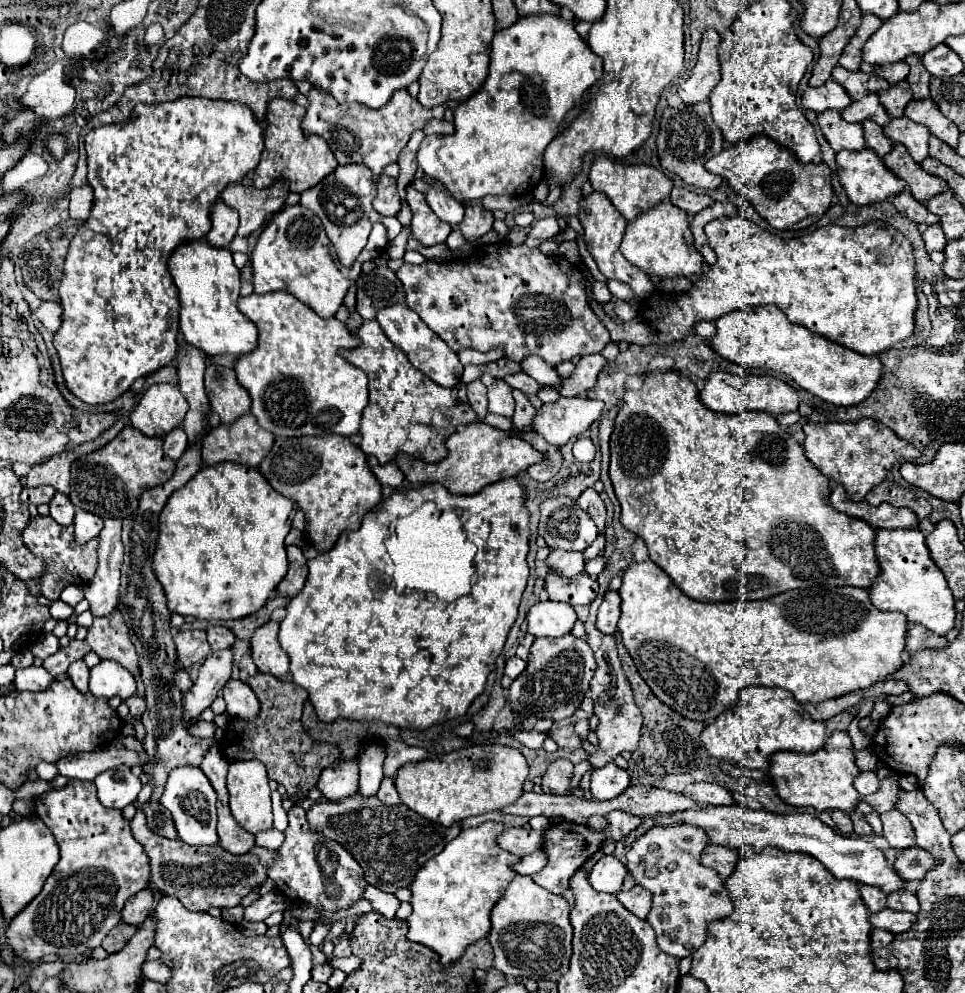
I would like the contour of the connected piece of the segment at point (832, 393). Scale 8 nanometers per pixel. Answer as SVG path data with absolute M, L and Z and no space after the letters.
M752 306L728 312L716 320L716 334L708 340L710 348L740 366L780 370L810 394L836 406L860 404L876 388L882 376L878 356L864 356L846 346L790 324L778 306Z

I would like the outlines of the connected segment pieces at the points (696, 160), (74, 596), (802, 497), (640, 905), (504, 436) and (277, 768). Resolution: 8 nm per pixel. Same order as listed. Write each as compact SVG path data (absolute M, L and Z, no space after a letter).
M698 102L698 104L682 104L680 108L666 108L660 124L660 136L656 140L658 158L664 170L680 176L686 184L700 186L700 188L718 188L722 184L722 178L716 174L710 174L704 164L708 158L720 154L724 150L724 138L720 128L712 120L710 104Z
M74 584L66 586L66 588L62 590L62 596L60 596L60 600L64 600L64 602L70 604L70 606L76 606L82 598L84 598L82 588L80 588L80 586L74 586Z
M674 370L650 372L644 378L642 390L638 392L628 390L624 394L624 406L616 416L616 426L610 438L610 480L622 506L620 522L624 524L624 528L628 528L646 542L650 560L654 560L674 580L674 584L692 600L698 602L764 600L788 590L810 586L858 586L868 590L880 576L878 574L880 566L874 552L876 530L870 524L862 522L860 518L842 514L830 506L828 478L816 472L816 468L804 456L804 448L776 422L776 418L766 412L742 412L742 414L712 412L700 402L698 388L694 386L694 382L688 380L686 376L678 376Z
M638 884L632 890L628 890L628 892L618 892L616 898L624 904L624 908L628 908L638 918L646 918L648 912L650 912L652 894L646 888L638 886Z
M470 422L470 424L458 426L458 430L448 438L448 450L450 454L442 462L428 464L420 458L398 454L396 464L410 482L440 482L446 488L450 488L454 494L476 494L484 486L494 484L508 476L514 478L526 472L528 466L538 464L546 458L544 452L534 450L532 444L522 440L520 436L508 434L506 430L494 428L484 422Z
M256 674L248 684L260 700L260 714L254 722L232 718L224 732L224 740L218 742L220 750L228 760L260 760L268 770L268 778L280 782L290 798L298 792L300 798L306 798L306 792L318 782L320 772L338 760L338 746L314 742L302 728L300 714L306 700L306 690L266 674Z

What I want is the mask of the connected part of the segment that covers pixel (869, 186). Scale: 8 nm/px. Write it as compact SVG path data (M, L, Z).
M862 148L856 152L850 152L850 150L838 152L836 166L838 166L840 184L844 186L850 202L854 202L858 206L882 202L882 200L892 198L906 190L906 182L902 178L898 178L896 174L890 174L890 170L884 166L884 162L878 158L878 154L874 154L874 150L870 150L870 148Z

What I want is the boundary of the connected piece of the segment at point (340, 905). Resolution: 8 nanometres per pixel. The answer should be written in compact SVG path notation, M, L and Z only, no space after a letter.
M298 804L288 810L288 828L284 834L286 840L278 848L278 858L268 870L268 876L276 882L280 896L292 902L304 902L322 912L322 918L314 922L314 930L310 934L310 942L314 946L320 946L332 928L332 924L324 924L324 918L332 918L336 912L348 910L352 904L362 900L368 882L364 880L364 872L350 852L346 852L338 842L332 842L328 838L322 838L322 834L308 830L306 812Z

